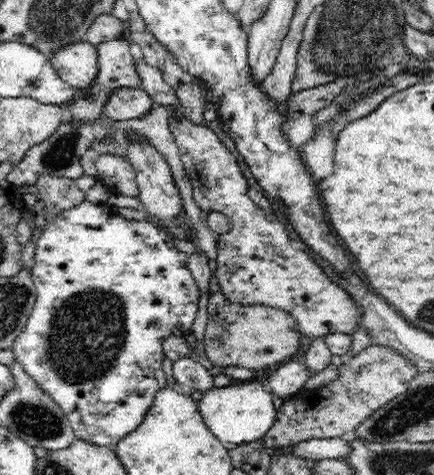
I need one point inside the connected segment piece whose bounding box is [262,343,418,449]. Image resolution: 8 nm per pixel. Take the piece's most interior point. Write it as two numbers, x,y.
369,380

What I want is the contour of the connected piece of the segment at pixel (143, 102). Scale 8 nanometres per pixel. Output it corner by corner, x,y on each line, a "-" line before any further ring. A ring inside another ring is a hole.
120,87
108,94
103,112
110,119
128,121
148,114
153,108
154,102
143,88

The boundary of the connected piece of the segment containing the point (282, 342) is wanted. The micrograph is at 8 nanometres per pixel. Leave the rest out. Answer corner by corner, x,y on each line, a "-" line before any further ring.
220,291
211,293
208,299
209,319
204,332
204,348
208,359
217,368
234,365
252,371
262,370
298,352
300,331
291,312
259,304
243,306
228,301

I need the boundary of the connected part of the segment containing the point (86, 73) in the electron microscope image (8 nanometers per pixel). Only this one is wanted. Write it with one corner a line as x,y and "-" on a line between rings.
87,40
60,46
49,61
60,78
84,93
97,73
97,50

